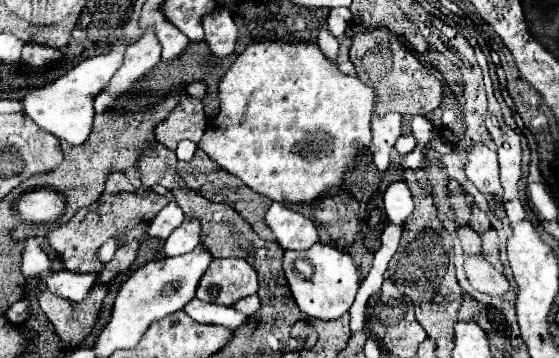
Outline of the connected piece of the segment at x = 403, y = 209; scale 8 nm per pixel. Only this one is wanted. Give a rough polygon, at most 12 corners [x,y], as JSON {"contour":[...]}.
{"contour":[[390,184],[383,210],[392,224],[404,224],[412,214],[406,184]]}

